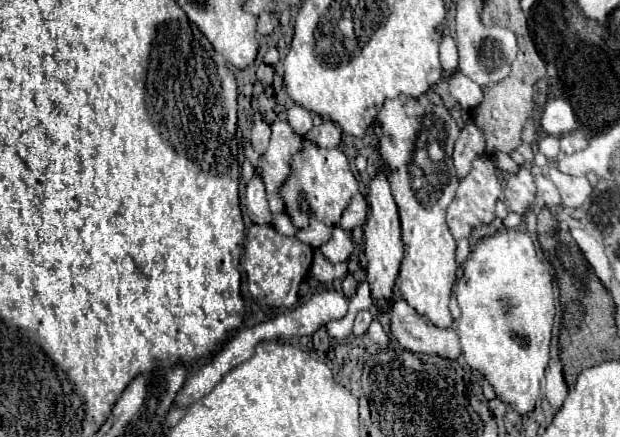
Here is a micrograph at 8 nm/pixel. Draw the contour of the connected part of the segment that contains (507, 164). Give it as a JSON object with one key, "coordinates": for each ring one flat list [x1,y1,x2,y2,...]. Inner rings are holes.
{"coordinates":[[495,152,495,154,493,154,493,162,495,162,497,168,501,168,501,170,505,170,505,172,517,172,517,170,519,170,519,166,517,166,517,164,511,160,511,156,505,154,505,152]]}

